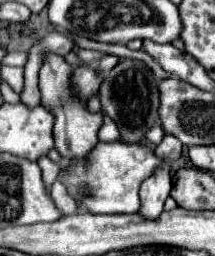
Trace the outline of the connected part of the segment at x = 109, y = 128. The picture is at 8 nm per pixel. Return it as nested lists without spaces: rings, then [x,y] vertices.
[[[105,116],[103,126],[99,130],[99,140],[101,142],[113,142],[113,140],[119,140],[119,138],[121,138],[121,134],[117,130],[117,124],[109,116]]]

